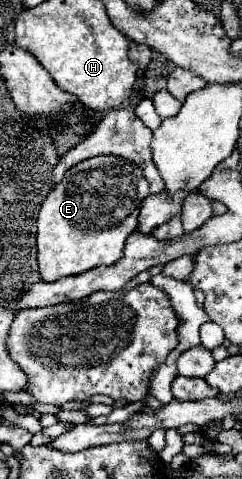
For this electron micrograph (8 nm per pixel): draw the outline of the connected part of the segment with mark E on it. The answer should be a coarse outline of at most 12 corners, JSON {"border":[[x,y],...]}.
{"border":[[99,155],[37,217],[43,281],[121,259],[149,183]]}

